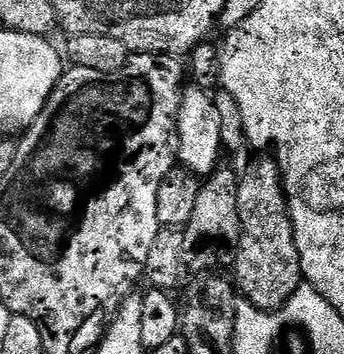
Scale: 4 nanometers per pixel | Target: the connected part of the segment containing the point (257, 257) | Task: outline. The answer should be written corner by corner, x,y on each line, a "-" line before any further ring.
276,160
257,161
246,171
237,183
237,202
239,203
239,219
241,220
241,242
235,250
237,257
237,277
235,285
240,296
251,302
257,309
280,311
297,293
303,284
301,276
301,256
295,247
293,238
293,222
287,212
287,198
283,188
283,173

